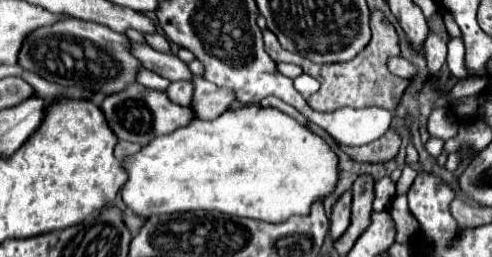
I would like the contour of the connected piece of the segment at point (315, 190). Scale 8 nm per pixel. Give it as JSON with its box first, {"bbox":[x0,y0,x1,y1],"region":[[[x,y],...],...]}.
{"bbox":[121,104,339,222],"region":[[[257,104],[229,108],[211,122],[193,120],[167,136],[153,138],[137,154],[127,156],[123,160],[123,168],[129,176],[129,180],[121,188],[123,202],[131,212],[141,218],[171,212],[219,210],[231,216],[279,222],[295,214],[307,214],[311,202],[331,194],[339,178],[337,156],[317,134],[301,126],[285,112],[277,108],[263,108]]]}

